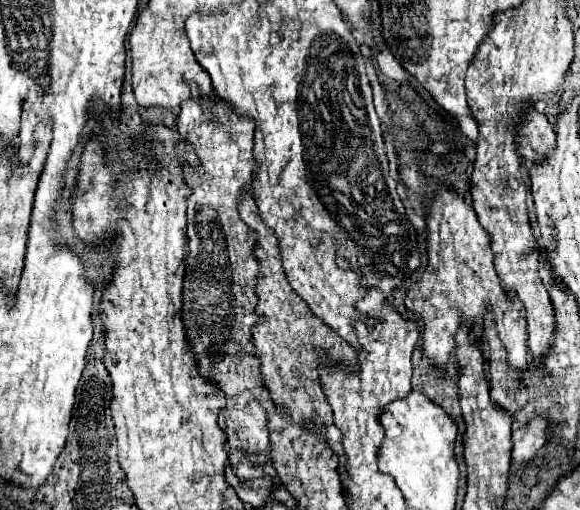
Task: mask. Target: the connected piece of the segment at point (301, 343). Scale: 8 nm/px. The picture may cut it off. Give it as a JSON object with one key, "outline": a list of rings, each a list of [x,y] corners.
{"outline":[[[244,193],[240,201],[240,217],[250,229],[258,233],[254,257],[260,263],[260,271],[256,275],[256,315],[260,317],[260,323],[256,325],[256,329],[252,329],[252,339],[256,345],[256,357],[260,359],[264,385],[268,387],[274,403],[290,409],[296,423],[312,419],[316,431],[324,431],[328,445],[334,449],[334,453],[338,453],[340,471],[344,471],[344,453],[340,453],[340,429],[336,429],[332,423],[332,409],[328,409],[328,401],[320,387],[318,361],[326,355],[330,361],[336,359],[336,363],[354,363],[356,351],[338,333],[332,333],[332,329],[324,321],[320,321],[304,303],[304,299],[298,297],[296,291],[288,285],[282,269],[278,239],[274,237],[274,231],[266,227],[264,221],[258,217],[254,197],[248,193]]]}

